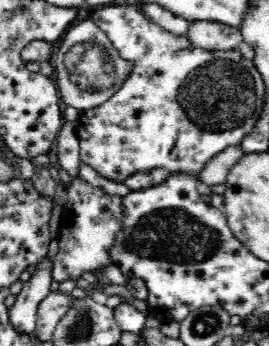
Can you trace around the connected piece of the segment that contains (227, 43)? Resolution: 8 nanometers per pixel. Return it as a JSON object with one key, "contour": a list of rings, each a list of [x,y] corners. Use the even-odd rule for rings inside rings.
{"contour":[[[206,20],[190,23],[186,36],[196,47],[211,52],[237,51],[244,41],[239,28]]]}

